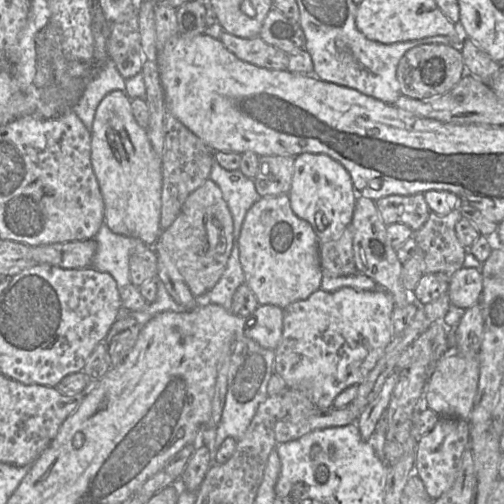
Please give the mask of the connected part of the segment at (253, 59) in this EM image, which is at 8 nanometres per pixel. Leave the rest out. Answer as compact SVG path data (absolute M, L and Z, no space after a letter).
M225 31L220 39L238 59L270 70L287 70L289 55L264 42L260 36L240 38Z

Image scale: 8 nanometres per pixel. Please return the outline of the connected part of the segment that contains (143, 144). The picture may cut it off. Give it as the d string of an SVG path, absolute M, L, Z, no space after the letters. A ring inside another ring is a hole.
M123 91L107 94L98 105L91 129L91 164L104 202L104 224L115 234L154 246L161 234L162 160L154 152L146 129L135 120L131 99Z

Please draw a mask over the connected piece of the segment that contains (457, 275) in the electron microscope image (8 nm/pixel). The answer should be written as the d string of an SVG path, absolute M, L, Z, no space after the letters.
M462 267L449 278L448 295L452 305L468 309L480 303L483 278L480 269Z

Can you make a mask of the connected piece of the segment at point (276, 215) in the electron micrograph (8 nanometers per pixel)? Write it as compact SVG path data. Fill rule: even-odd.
M288 194L260 197L247 211L238 239L245 284L258 304L284 309L319 290L323 278L319 244L311 225L293 213Z

